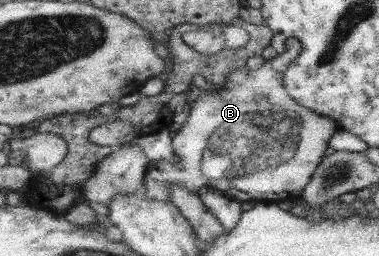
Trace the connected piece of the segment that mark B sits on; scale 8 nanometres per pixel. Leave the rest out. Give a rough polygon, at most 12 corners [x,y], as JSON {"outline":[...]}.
{"outline":[[300,39],[203,91],[149,163],[241,202],[299,198],[336,120],[285,88]]}

